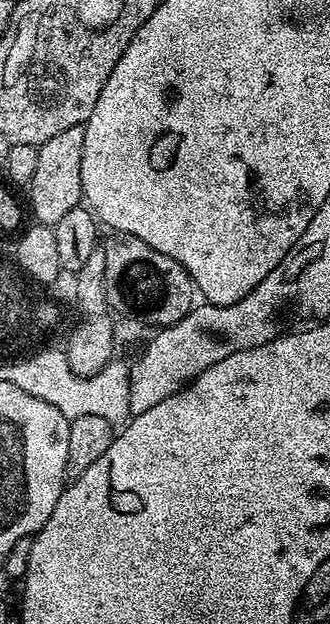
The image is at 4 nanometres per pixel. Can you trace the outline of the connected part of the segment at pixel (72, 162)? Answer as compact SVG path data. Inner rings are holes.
M84 126L67 128L51 136L43 145L37 147L39 161L35 167L35 176L31 176L27 187L29 206L38 223L53 227L56 222L63 220L71 208L75 208L83 198L81 192L81 160L83 158Z

